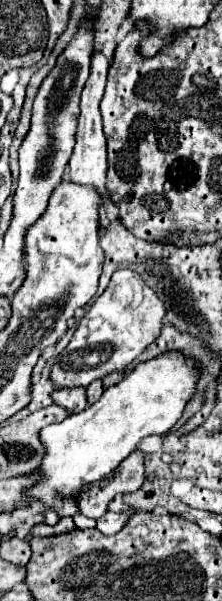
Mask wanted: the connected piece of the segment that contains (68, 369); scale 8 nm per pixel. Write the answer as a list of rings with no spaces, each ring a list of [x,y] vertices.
[[[119,269],[113,273],[107,289],[95,299],[85,317],[79,321],[67,349],[53,365],[53,383],[57,387],[87,387],[115,369],[125,369],[153,343],[163,327],[165,303],[143,281],[137,271]]]

